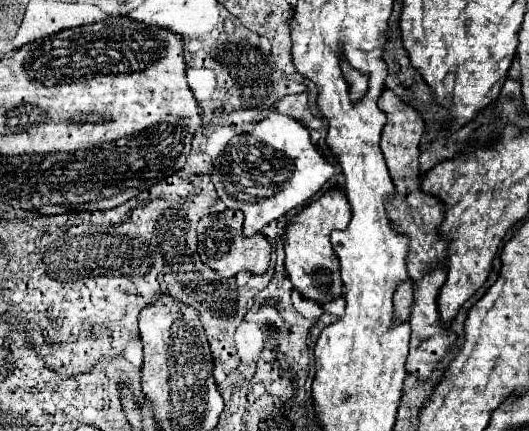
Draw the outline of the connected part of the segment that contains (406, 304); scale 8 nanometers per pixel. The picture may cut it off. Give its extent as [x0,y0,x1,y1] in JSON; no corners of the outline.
[392,279,414,325]

